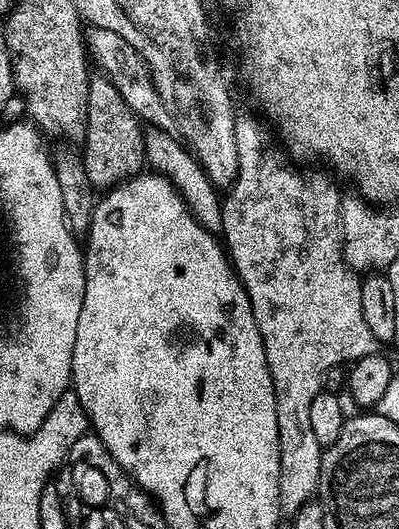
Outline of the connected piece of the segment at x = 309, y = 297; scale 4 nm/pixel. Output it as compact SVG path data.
M240 113L235 120L239 171L234 184L222 199L221 238L229 261L249 296L251 311L261 332L277 404L279 509L294 512L312 501L319 488L324 447L320 446L313 433L309 411L313 400L324 393L325 376L335 366L350 364L357 358L376 353L381 344L377 336L369 332L369 324L365 324L365 312L361 312L360 279L343 259L343 234L339 231L341 190L331 183L332 175L326 169L300 168L293 164L292 159L278 145L271 146L272 131L256 118L251 114Z

